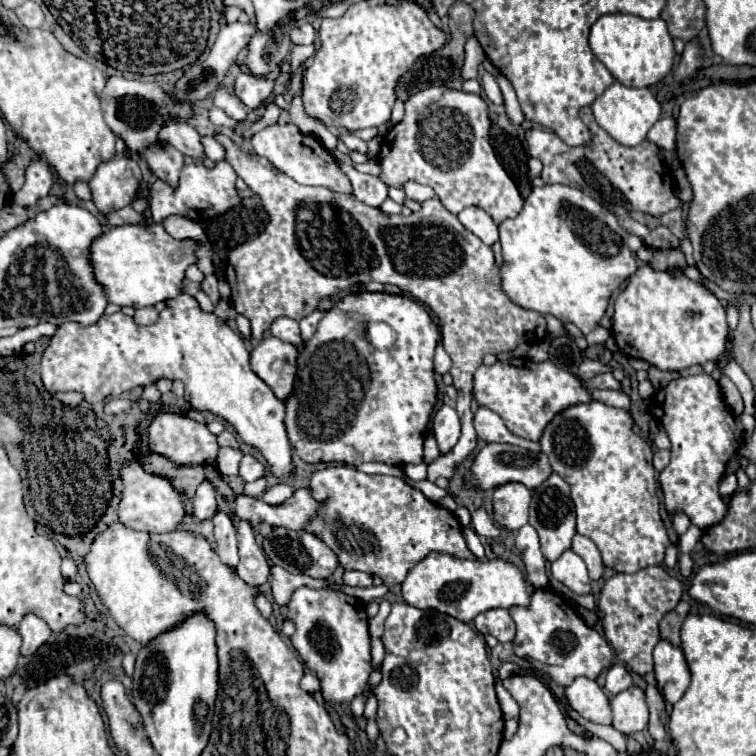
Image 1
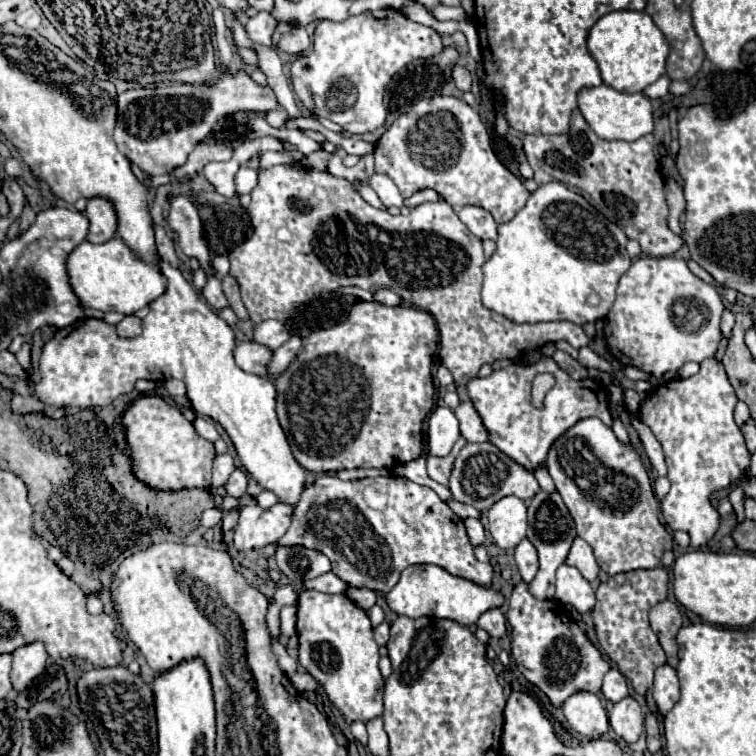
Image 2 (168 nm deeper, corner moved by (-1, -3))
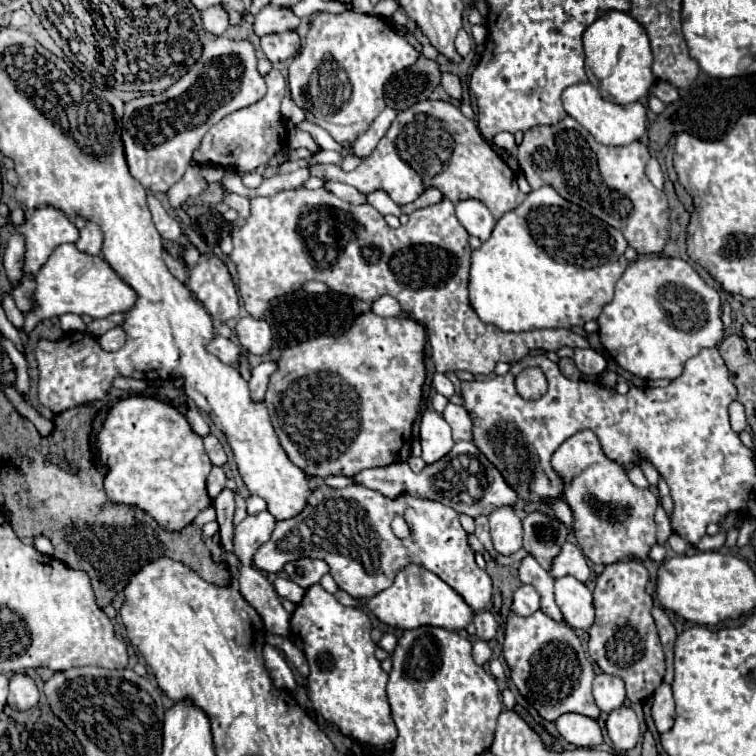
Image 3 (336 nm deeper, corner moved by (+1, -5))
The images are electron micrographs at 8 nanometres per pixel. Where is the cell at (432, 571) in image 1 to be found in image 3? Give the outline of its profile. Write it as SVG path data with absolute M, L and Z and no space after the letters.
M415 563L401 569L389 589L371 597L369 609L377 615L381 623L395 629L415 629L421 625L433 625L433 627L459 631L465 629L475 617L475 611L465 603L465 599L453 587L449 587L435 573Z

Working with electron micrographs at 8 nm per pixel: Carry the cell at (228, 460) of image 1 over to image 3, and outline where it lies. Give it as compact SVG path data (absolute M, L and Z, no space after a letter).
M213 467L207 477L207 493L211 499L215 499L221 493L221 489L225 487L225 481L227 481L225 471L221 467Z

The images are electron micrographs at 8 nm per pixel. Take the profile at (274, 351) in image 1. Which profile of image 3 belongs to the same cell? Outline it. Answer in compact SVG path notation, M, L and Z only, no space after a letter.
M217 335L217 337L209 343L207 349L209 349L213 355L217 355L223 363L227 363L227 365L231 365L231 367L239 365L239 361L243 359L243 349L241 349L237 343L233 343L231 339L225 339L225 337L221 337L221 335Z

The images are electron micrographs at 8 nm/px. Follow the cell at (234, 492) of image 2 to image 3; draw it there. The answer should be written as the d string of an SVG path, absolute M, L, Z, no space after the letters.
M223 489L213 505L217 507L217 523L219 523L219 533L221 533L221 543L227 551L233 549L233 509L235 509L235 489Z

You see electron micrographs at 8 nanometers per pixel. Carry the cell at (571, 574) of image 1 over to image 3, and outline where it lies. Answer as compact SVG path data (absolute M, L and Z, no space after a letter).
M569 575L555 579L555 601L565 617L565 623L573 629L589 629L593 625L593 597L585 583L579 583Z

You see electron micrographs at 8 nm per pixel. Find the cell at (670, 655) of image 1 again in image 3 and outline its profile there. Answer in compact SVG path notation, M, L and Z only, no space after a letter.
M663 681L657 687L657 691L652 696L652 700L651 714L653 719L655 719L657 731L659 733L665 733L673 725L673 719L675 719L675 699L673 699L671 685Z

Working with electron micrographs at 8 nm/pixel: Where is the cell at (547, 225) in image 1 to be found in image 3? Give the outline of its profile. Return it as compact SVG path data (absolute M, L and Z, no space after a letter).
M543 185L541 189L531 191L531 193L525 197L525 201L523 201L515 211L505 213L505 215L497 221L497 225L495 225L491 237L489 237L477 251L471 253L469 299L471 299L471 305L473 305L475 313L479 315L481 321L491 323L491 325L497 325L497 327L503 329L503 331L515 331L515 333L517 333L517 331L531 331L531 329L545 329L545 327L565 327L565 329L569 329L569 327L575 327L575 325L585 325L587 321L597 319L599 313L601 313L601 309L603 309L607 303L611 303L615 283L619 281L619 277L623 275L623 271L625 271L625 267L627 267L627 261L625 261L623 251L625 251L625 237L623 237L621 231L617 231L615 227L611 227L611 225L603 223L601 219L593 217L591 213L587 213L587 211L581 209L579 205L569 203L569 201L563 199L551 185Z

